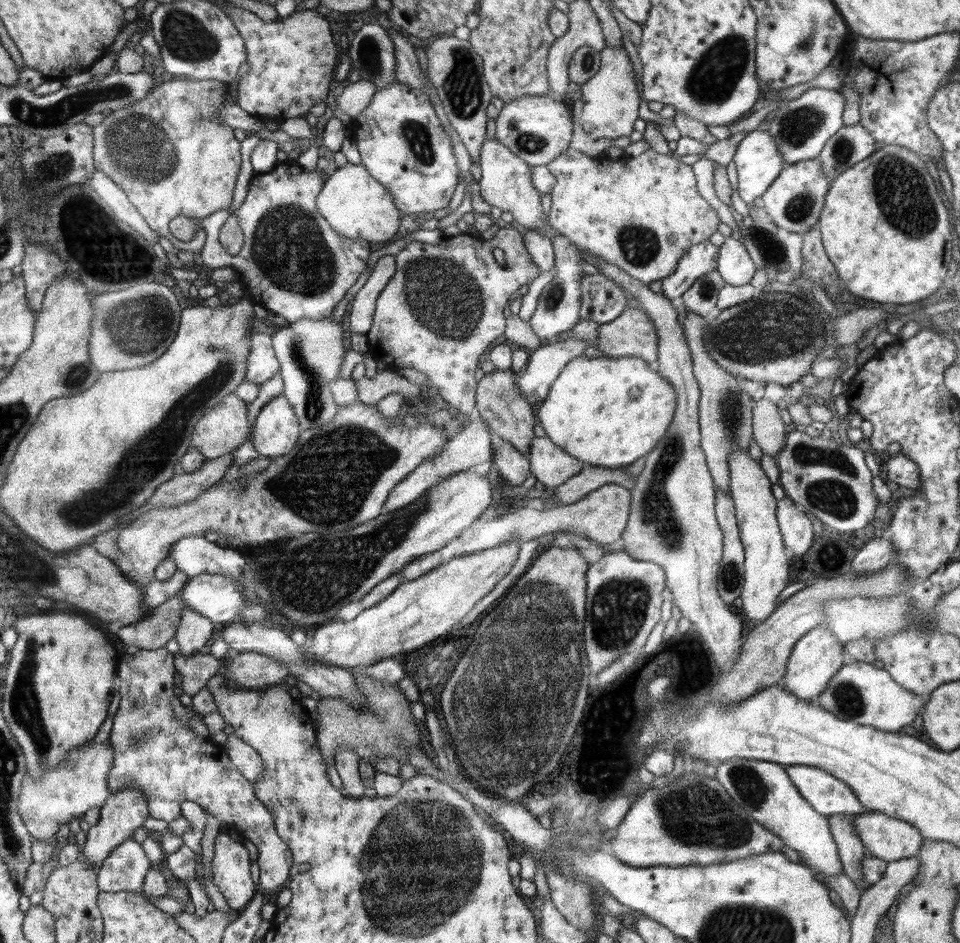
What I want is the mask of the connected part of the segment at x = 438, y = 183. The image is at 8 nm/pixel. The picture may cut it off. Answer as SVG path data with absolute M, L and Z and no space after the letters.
M398 81L380 87L368 107L352 119L350 128L362 165L390 192L401 214L422 215L448 207L460 180L460 169L452 138L444 131L426 93Z

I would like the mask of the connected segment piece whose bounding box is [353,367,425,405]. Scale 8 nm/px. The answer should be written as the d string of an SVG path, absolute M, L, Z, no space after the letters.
M392 367L380 370L373 378L364 376L361 380L353 380L357 400L366 405L376 405L389 393L402 394L405 399L416 400L420 394L425 396L425 387L418 386L402 376L397 376Z

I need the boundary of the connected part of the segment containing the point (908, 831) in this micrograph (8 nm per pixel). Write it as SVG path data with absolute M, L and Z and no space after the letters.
M864 812L855 815L852 824L867 855L886 860L887 864L917 857L924 841L916 826L882 813Z

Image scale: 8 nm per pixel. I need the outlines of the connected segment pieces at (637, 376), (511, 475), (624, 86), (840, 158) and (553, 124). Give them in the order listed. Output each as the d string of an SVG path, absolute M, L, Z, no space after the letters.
M578 356L566 364L552 384L548 398L538 412L538 418L546 432L545 437L562 450L588 465L616 469L632 464L658 444L658 440L666 434L670 422L674 420L676 408L677 395L674 386L658 372L653 372L646 361L628 356Z
M505 441L498 454L493 454L493 465L503 482L516 487L520 487L531 474L529 459Z
M608 48L601 51L600 70L588 81L581 85L582 116L578 123L583 126L592 141L600 138L620 138L630 136L634 130L634 122L638 120L640 95L638 94L635 72L625 48Z
M862 124L843 126L826 141L817 156L822 173L831 183L842 172L868 158L876 150L875 142Z
M549 95L546 96L522 96L512 102L504 103L498 118L496 118L495 138L504 144L512 154L518 156L530 166L547 166L553 162L556 157L570 147L572 139L572 114L564 106L562 101L556 101Z

